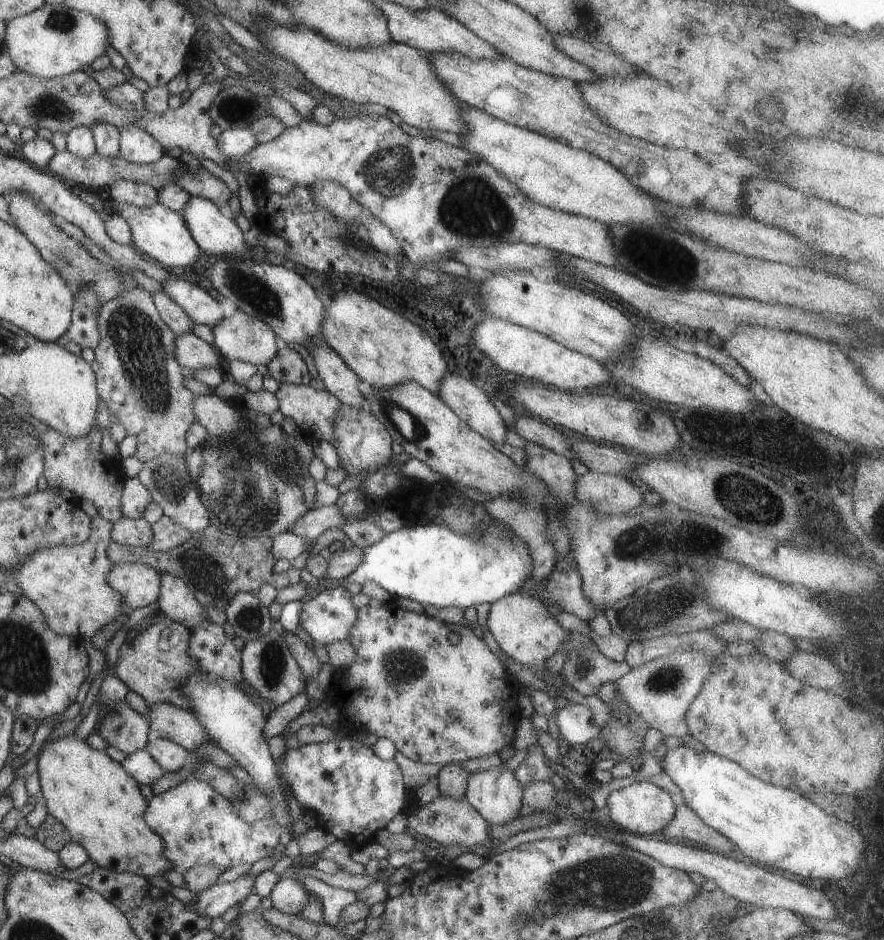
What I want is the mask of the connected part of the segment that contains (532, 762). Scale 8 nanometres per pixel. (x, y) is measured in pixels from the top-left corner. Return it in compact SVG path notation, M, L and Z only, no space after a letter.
M537 740L529 746L528 755L519 763L519 766L516 766L513 773L522 787L540 780L549 782L552 771L549 769L547 757L543 755Z

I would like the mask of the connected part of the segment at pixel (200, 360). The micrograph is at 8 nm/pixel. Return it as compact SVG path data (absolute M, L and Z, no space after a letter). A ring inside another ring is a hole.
M191 331L175 337L173 354L179 365L187 366L191 370L216 368L219 362L215 348L193 335Z

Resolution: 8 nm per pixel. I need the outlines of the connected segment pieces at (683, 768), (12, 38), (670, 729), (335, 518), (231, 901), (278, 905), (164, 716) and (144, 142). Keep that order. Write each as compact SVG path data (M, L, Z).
M684 745L669 747L663 760L659 762L665 774L679 788L684 804L701 819L701 822L728 838L739 848L743 856L751 858L756 864L775 872L789 870L789 874L797 876L798 879L799 876L805 876L813 880L837 880L849 876L859 866L859 832L843 820L825 814L821 808L811 804L801 794L764 783L761 779L752 777L741 766L737 766L732 759L713 751L698 752Z
M44 3L31 13L16 16L5 25L5 48L11 62L16 66L17 71L50 79L69 74L74 70L81 70L84 64L90 62L104 52L104 45L108 42L108 31L102 22L90 14L79 12L59 4Z
M701 651L669 652L630 668L614 682L614 686L627 706L649 727L659 730L663 737L682 738L688 732L684 714L705 677L711 674L713 665L714 656Z
M333 503L329 506L322 506L318 509L307 509L287 531L295 536L315 541L316 538L327 528L349 521Z
M240 876L221 885L211 885L198 892L184 908L206 917L209 921L221 916L227 908L247 898L252 890L252 876Z
M291 876L280 878L268 895L273 908L296 916L308 900L306 888Z
M167 703L150 704L145 715L149 728L159 733L159 738L164 738L182 746L189 754L203 742L209 740L202 726L188 710L177 708Z
M125 125L119 133L120 157L130 163L149 164L159 160L165 149L146 130Z

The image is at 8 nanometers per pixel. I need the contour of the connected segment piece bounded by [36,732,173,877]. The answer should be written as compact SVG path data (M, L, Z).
M73 732L62 738L43 742L36 761L36 771L42 793L42 806L65 826L71 842L83 847L88 858L97 867L125 871L142 877L157 876L165 869L172 868L173 865L162 855L164 846L161 837L147 826L143 818L147 802L139 791L139 784L104 751L91 749Z

